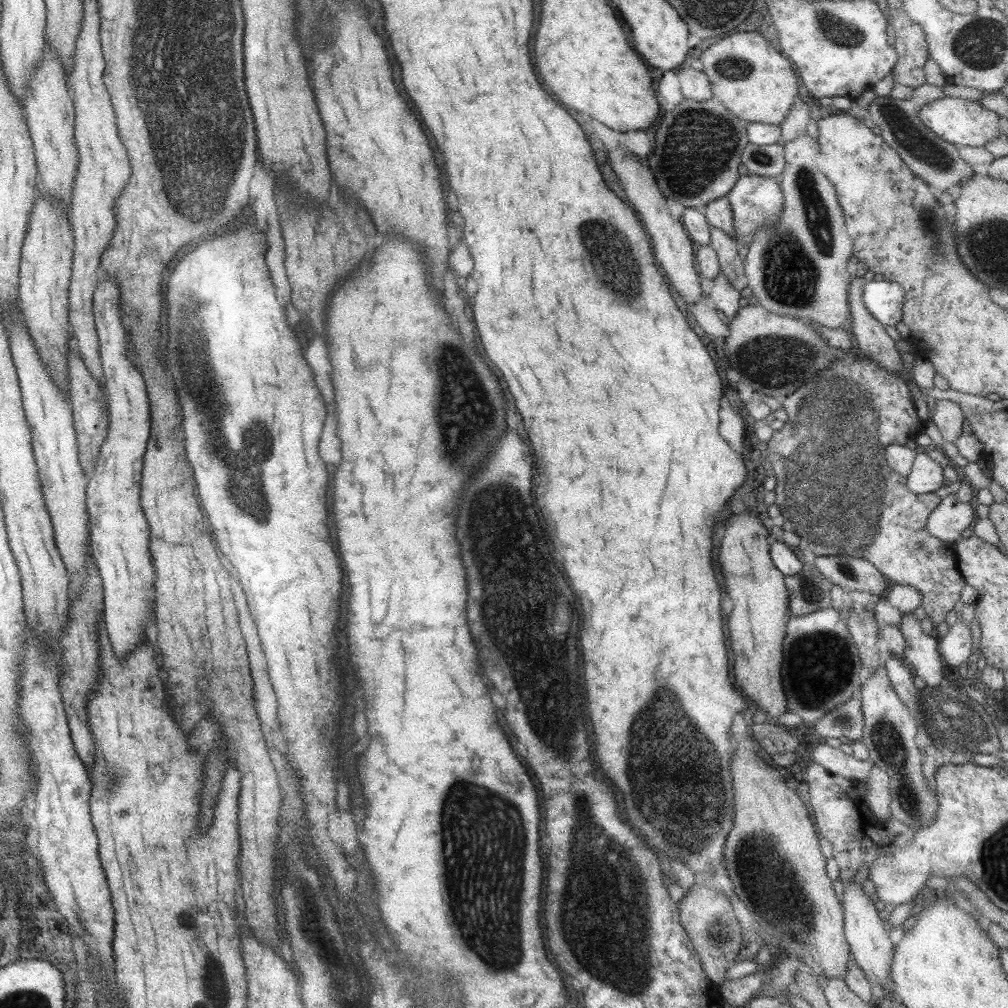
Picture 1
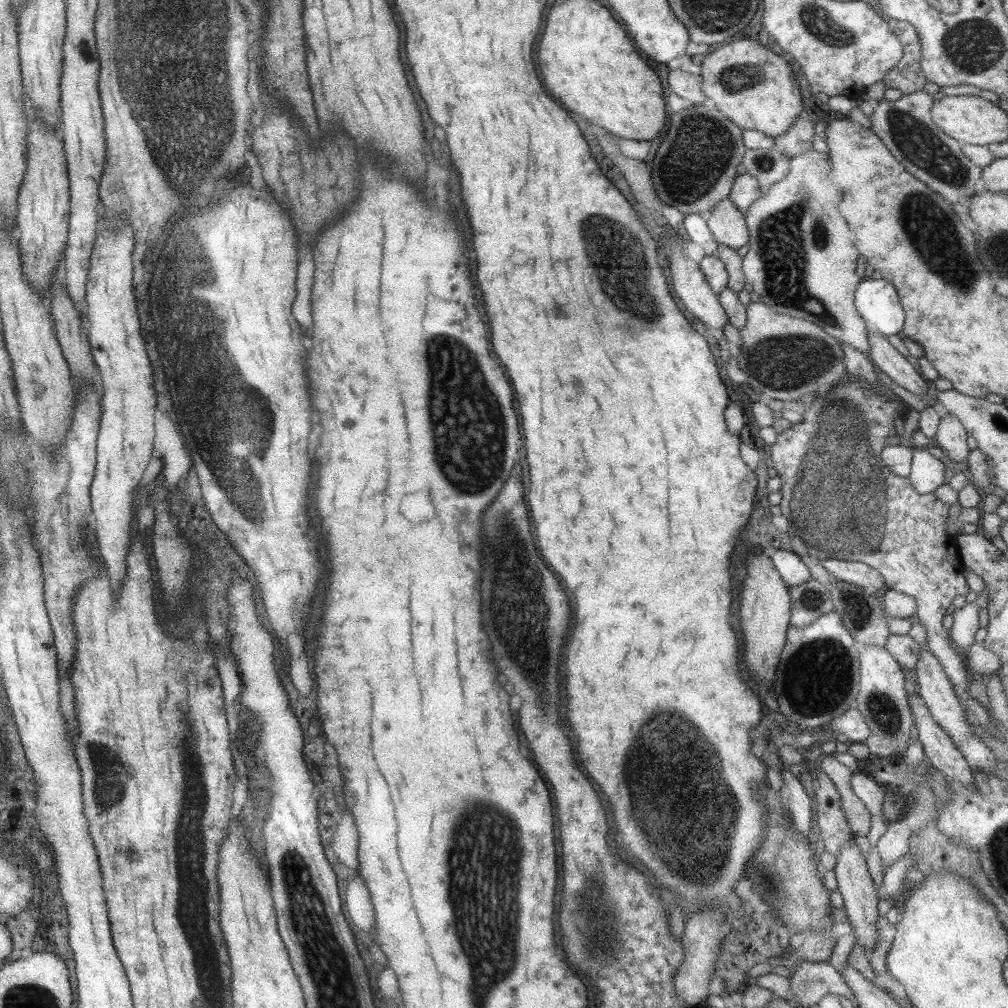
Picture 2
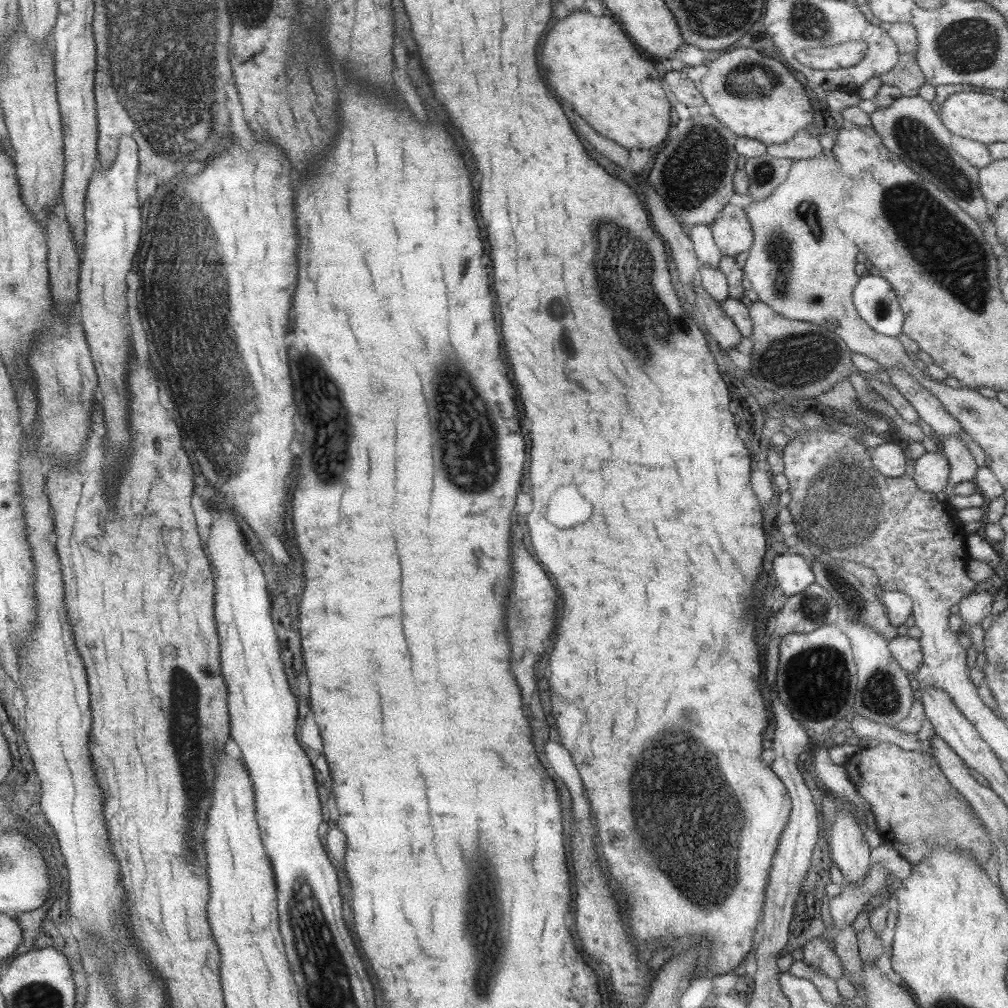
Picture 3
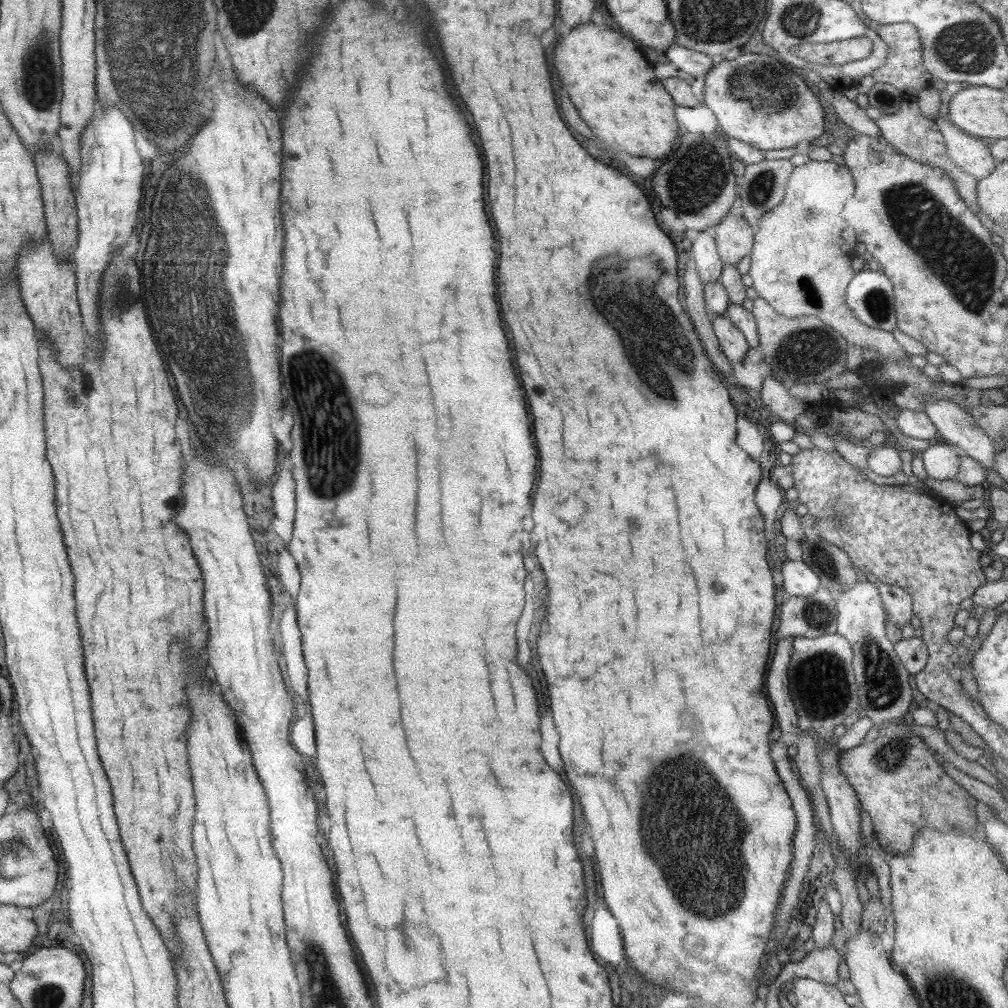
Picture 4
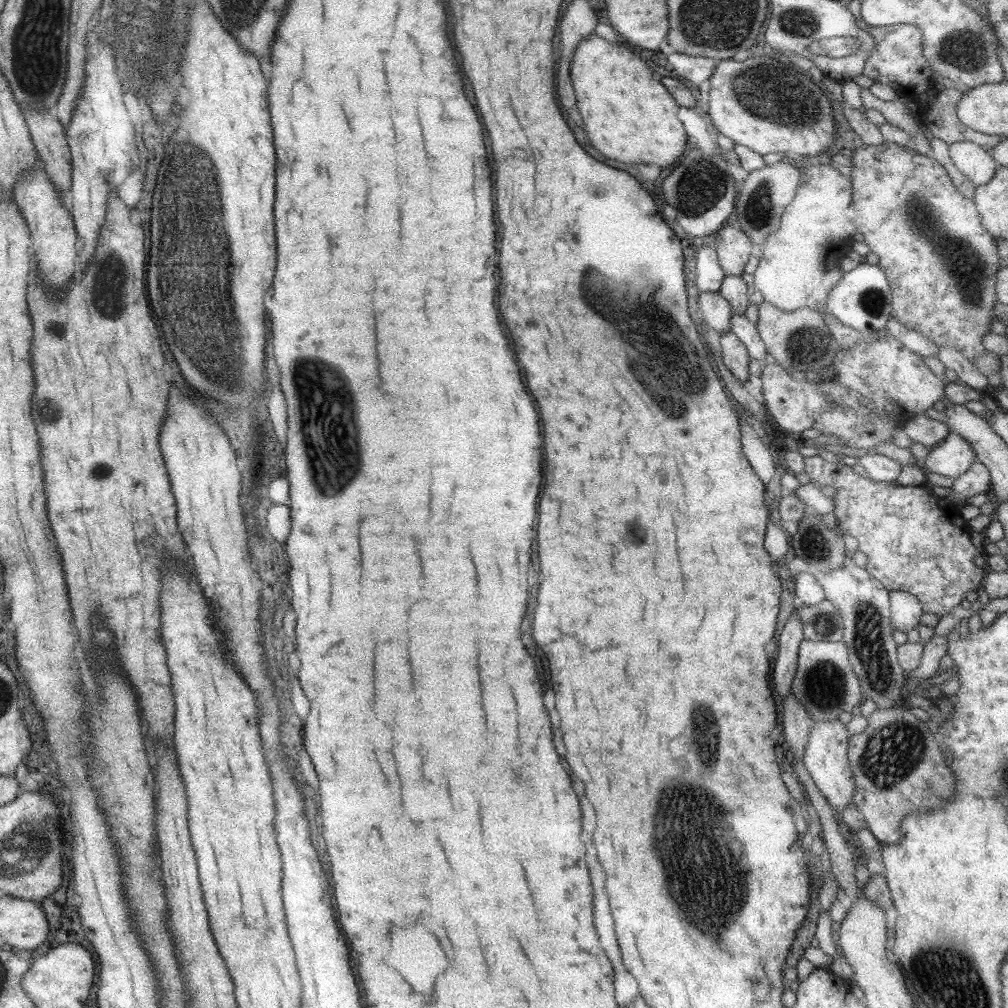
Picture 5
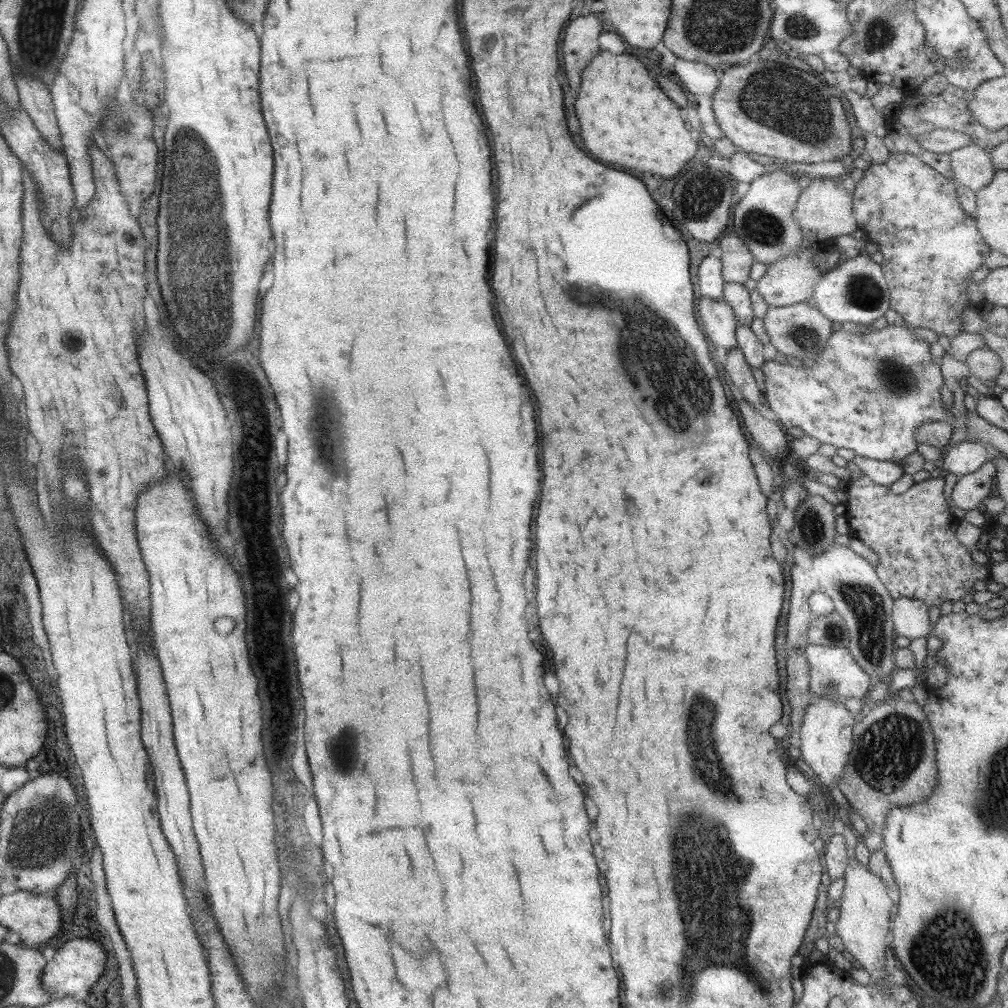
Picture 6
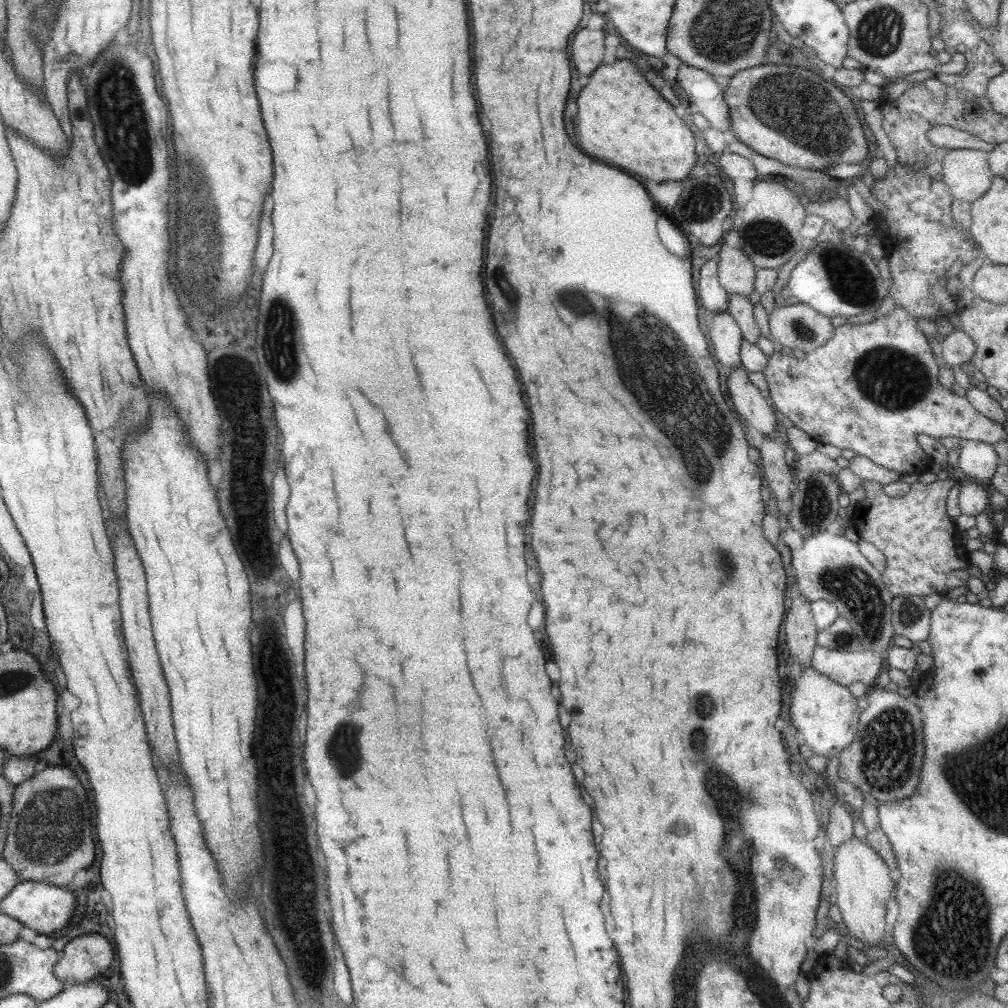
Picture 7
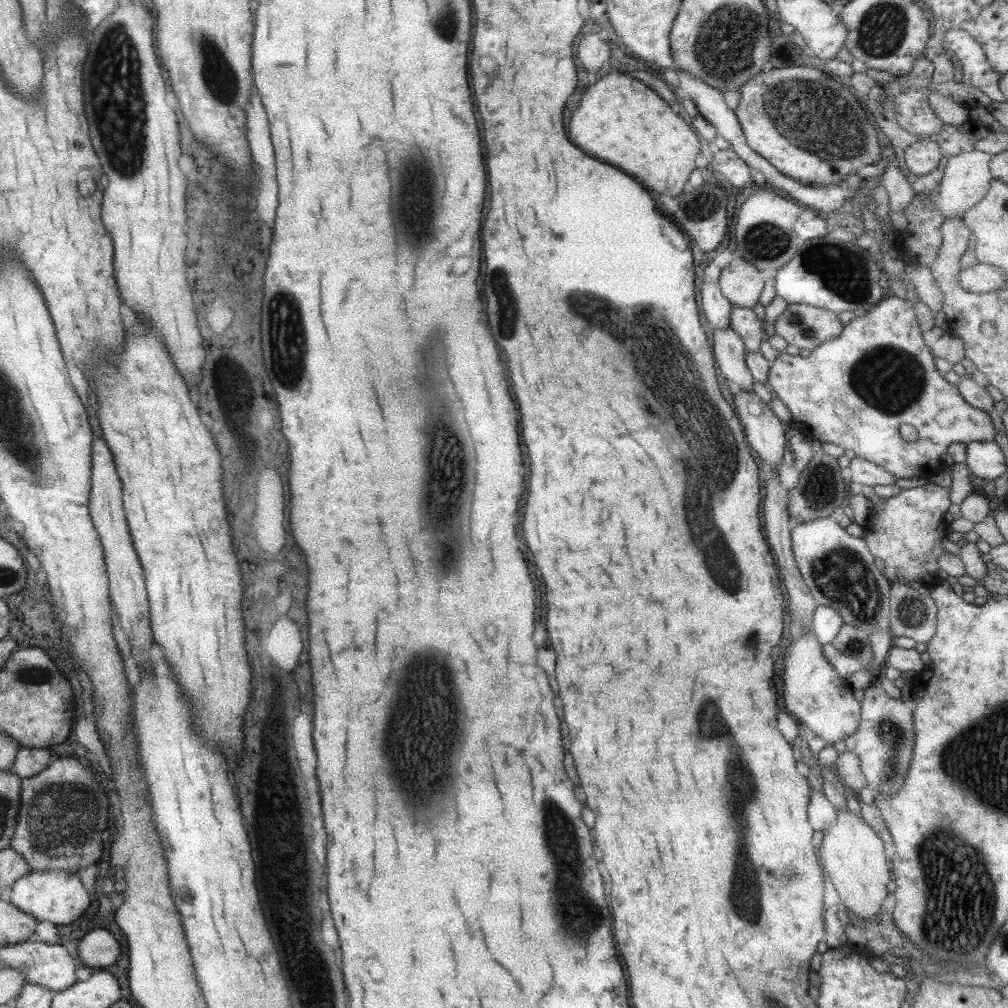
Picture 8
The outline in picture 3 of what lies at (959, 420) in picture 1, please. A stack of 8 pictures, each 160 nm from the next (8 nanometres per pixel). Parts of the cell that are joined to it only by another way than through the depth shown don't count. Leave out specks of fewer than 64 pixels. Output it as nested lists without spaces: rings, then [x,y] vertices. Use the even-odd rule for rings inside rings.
[[[945,438],[941,442],[939,452],[949,464],[947,491],[950,491],[956,484],[974,480],[978,467],[965,446],[965,441],[957,440],[957,438]]]

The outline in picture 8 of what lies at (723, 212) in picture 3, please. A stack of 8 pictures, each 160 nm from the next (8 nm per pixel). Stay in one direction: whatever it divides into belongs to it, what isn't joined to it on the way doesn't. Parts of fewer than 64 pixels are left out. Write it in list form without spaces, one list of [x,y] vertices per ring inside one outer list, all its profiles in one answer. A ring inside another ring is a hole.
[[[739,255],[720,270],[718,287],[732,305],[751,309],[758,301],[764,279],[763,272]]]

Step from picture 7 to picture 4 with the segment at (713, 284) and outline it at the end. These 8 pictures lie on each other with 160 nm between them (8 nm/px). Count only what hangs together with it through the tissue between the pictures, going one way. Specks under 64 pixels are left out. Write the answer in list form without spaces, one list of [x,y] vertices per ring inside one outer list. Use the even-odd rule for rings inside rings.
[[[704,231],[693,234],[689,253],[695,261],[697,274],[703,286],[718,280],[723,264],[713,237]]]

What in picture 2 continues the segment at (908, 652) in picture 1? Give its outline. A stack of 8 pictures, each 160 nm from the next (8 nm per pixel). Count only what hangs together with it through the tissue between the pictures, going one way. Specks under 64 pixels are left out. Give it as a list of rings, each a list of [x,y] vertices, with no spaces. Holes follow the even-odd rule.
[[[927,645],[918,648],[918,659],[914,662],[915,681],[919,687],[918,695],[928,706],[932,719],[951,737],[955,746],[959,748],[971,768],[991,770],[997,768],[999,760],[991,752],[991,748],[985,746],[982,740],[974,734],[972,726],[966,720],[966,711],[958,696],[954,693],[951,682],[947,680],[946,672],[940,667],[939,661],[928,651]]]

